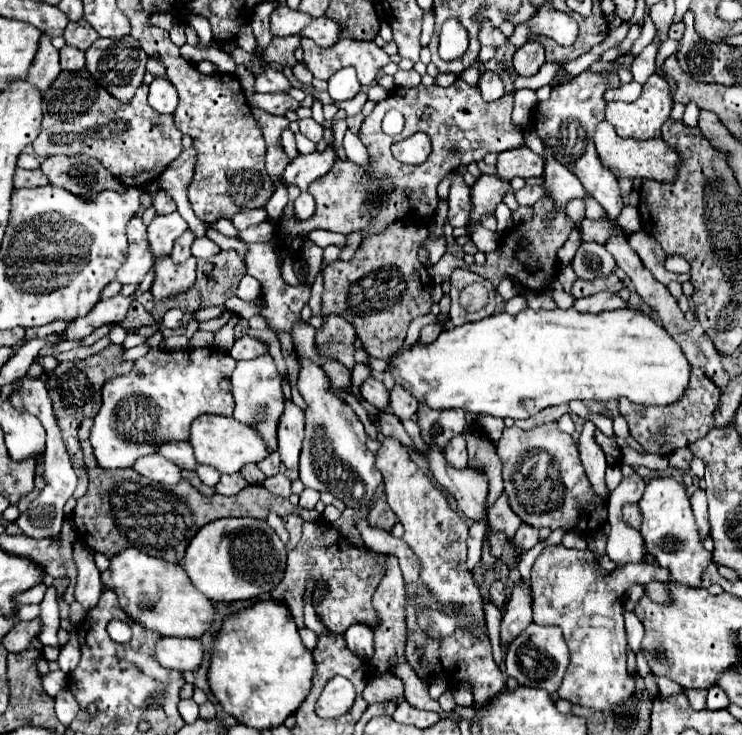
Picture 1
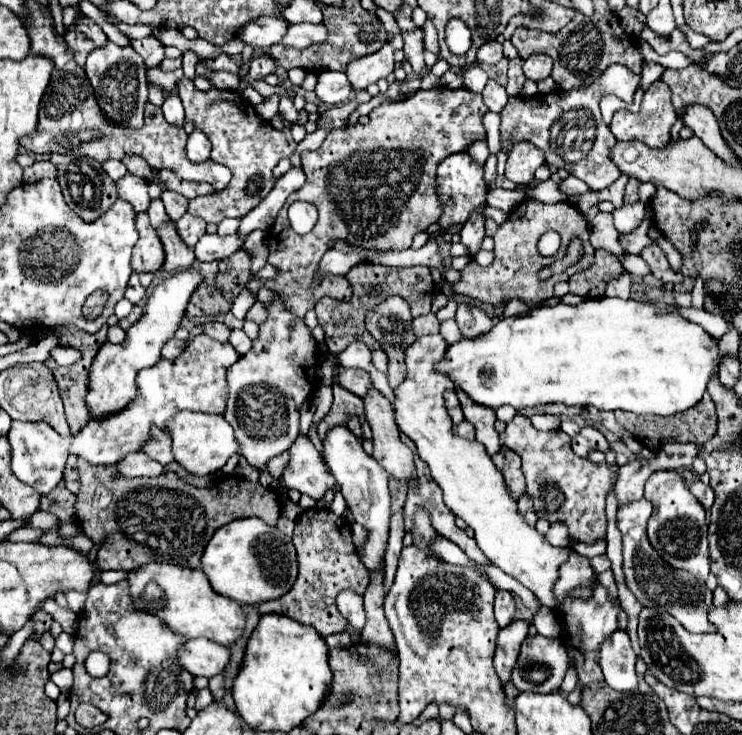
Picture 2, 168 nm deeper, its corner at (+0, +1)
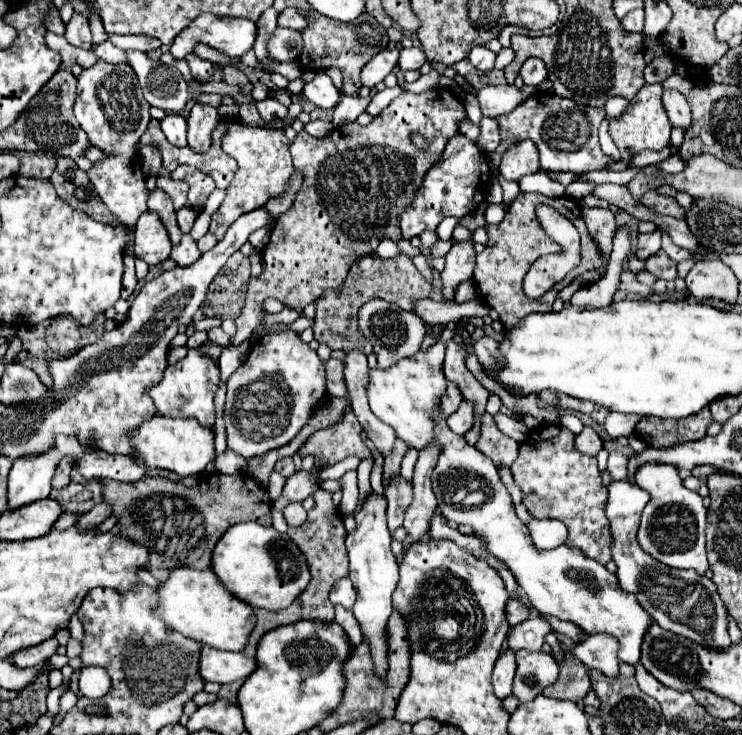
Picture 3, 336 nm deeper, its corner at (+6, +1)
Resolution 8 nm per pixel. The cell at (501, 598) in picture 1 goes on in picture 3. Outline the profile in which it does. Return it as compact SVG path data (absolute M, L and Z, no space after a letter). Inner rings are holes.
M510 599L510 601L506 603L504 613L506 613L506 619L508 619L508 623L510 623L512 627L518 625L518 623L522 623L524 619L528 619L528 607L526 607L522 601L518 601L518 599Z

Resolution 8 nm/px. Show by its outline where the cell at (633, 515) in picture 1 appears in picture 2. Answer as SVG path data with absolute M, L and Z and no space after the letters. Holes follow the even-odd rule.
M646 499L632 501L626 505L620 505L616 515L616 527L622 533L622 553L624 553L624 575L626 575L626 587L636 595L636 599L644 607L656 607L664 613L670 613L674 619L682 623L684 629L692 633L708 633L714 631L714 625L708 621L708 611L712 609L712 591L706 587L706 583L698 581L692 573L674 569L668 565L650 545L646 537L646 523L652 515L652 503Z

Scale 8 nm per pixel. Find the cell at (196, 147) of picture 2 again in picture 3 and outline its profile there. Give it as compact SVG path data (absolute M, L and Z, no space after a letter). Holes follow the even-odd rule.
M196 103L188 115L188 147L196 153L206 153L212 145L212 131L220 115L214 107Z

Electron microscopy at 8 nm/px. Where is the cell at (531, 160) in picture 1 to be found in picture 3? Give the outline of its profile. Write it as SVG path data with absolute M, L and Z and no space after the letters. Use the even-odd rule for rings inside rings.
M520 141L518 145L510 147L502 155L502 163L498 171L508 181L520 181L524 175L540 171L536 145L532 141Z

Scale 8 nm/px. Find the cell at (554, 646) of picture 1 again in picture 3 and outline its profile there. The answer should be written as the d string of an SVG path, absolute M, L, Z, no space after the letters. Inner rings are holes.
M520 649L516 653L516 665L512 691L520 701L532 701L558 679L558 663L550 653Z

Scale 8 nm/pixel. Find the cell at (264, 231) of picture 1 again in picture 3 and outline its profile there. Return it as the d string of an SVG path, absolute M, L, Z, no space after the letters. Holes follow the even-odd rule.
M184 235L180 245L176 249L172 249L172 255L170 259L174 259L180 267L186 267L186 265L192 265L194 261L200 259L200 249L196 245L196 241L192 239L192 235Z

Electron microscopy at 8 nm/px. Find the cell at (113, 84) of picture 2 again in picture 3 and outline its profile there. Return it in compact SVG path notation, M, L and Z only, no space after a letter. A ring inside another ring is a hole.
M102 59L96 65L82 69L78 77L78 97L74 103L74 115L80 127L86 131L90 143L106 153L110 159L94 163L88 171L98 195L108 209L128 227L134 227L138 217L146 211L148 189L142 175L142 165L136 151L136 141L144 135L150 121L150 105L140 93L136 73L126 63L106 63Z

